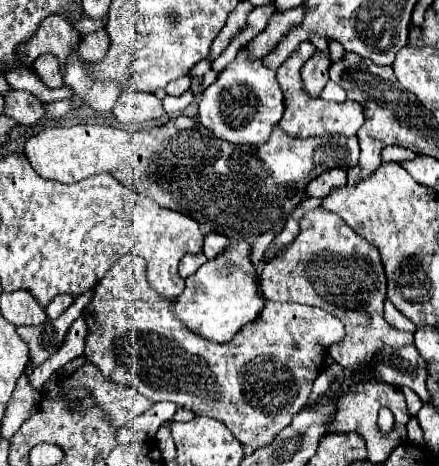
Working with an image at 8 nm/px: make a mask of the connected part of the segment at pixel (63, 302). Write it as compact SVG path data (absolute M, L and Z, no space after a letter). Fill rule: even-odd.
M60 294L60 296L52 298L50 304L46 306L46 314L48 314L48 318L58 318L58 316L60 316L72 302L74 302L74 298L72 298L70 294L68 294L68 296Z

